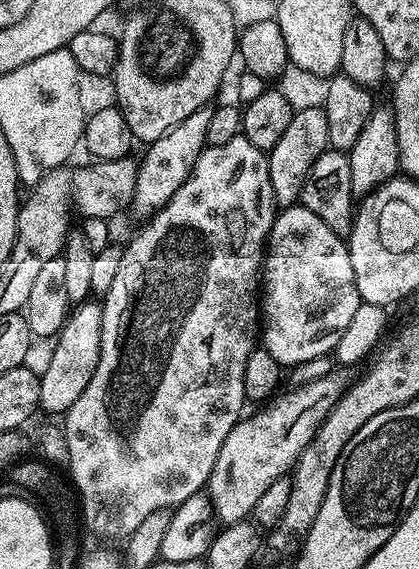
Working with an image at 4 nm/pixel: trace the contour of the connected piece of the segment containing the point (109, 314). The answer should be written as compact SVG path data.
M240 135L231 138L231 142L223 142L223 146L206 146L199 154L193 172L179 186L179 190L175 190L171 199L142 223L145 225L134 234L133 241L124 245L123 262L119 262L115 282L111 282L111 290L107 290L101 304L103 334L99 366L95 366L95 374L91 374L87 390L79 394L75 406L63 413L63 431L69 455L68 475L79 497L84 527L86 524L99 539L124 541L142 525L143 518L155 514L156 511L176 508L208 485L211 470L219 458L219 450L227 434L231 434L238 420L242 419L244 412L241 411L247 407L243 390L243 369L247 367L247 358L251 358L253 349L259 344L259 273L263 268L263 257L267 251L274 215L269 157L262 149L251 146L245 136Z

